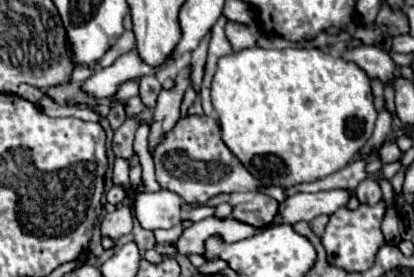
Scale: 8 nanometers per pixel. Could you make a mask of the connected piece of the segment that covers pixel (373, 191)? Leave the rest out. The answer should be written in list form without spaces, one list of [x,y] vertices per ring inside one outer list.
[[[365,178],[365,180],[357,186],[355,194],[357,194],[357,198],[359,198],[361,204],[371,204],[371,206],[373,206],[373,204],[377,204],[377,202],[381,200],[381,188],[379,188],[379,184],[373,182],[371,178]]]

